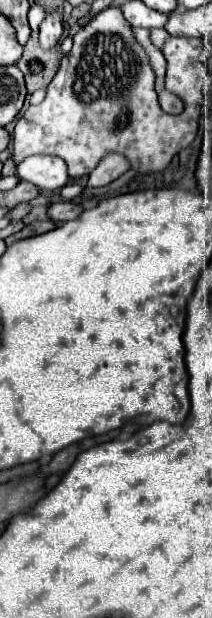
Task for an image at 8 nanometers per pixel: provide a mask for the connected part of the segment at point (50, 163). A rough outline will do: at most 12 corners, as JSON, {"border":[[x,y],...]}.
{"border":[[32,155],[16,167],[22,181],[48,191],[68,183],[66,163]]}

